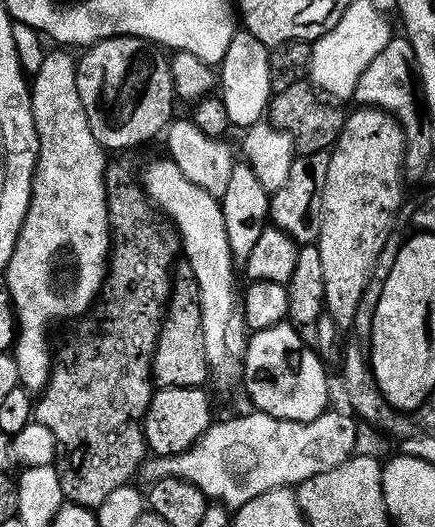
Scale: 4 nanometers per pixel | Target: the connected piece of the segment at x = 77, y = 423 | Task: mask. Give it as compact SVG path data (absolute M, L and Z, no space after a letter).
M109 161L104 167L104 183L108 197L108 228L112 231L104 286L100 289L99 301L77 321L80 323L55 351L48 383L34 406L35 421L46 424L46 428L54 432L54 465L60 473L65 499L89 508L100 506L114 488L129 485L149 453L144 442L144 413L154 393L152 357L168 299L172 296L174 263L182 250L175 226L144 193L137 175L136 178L132 175L130 163Z

